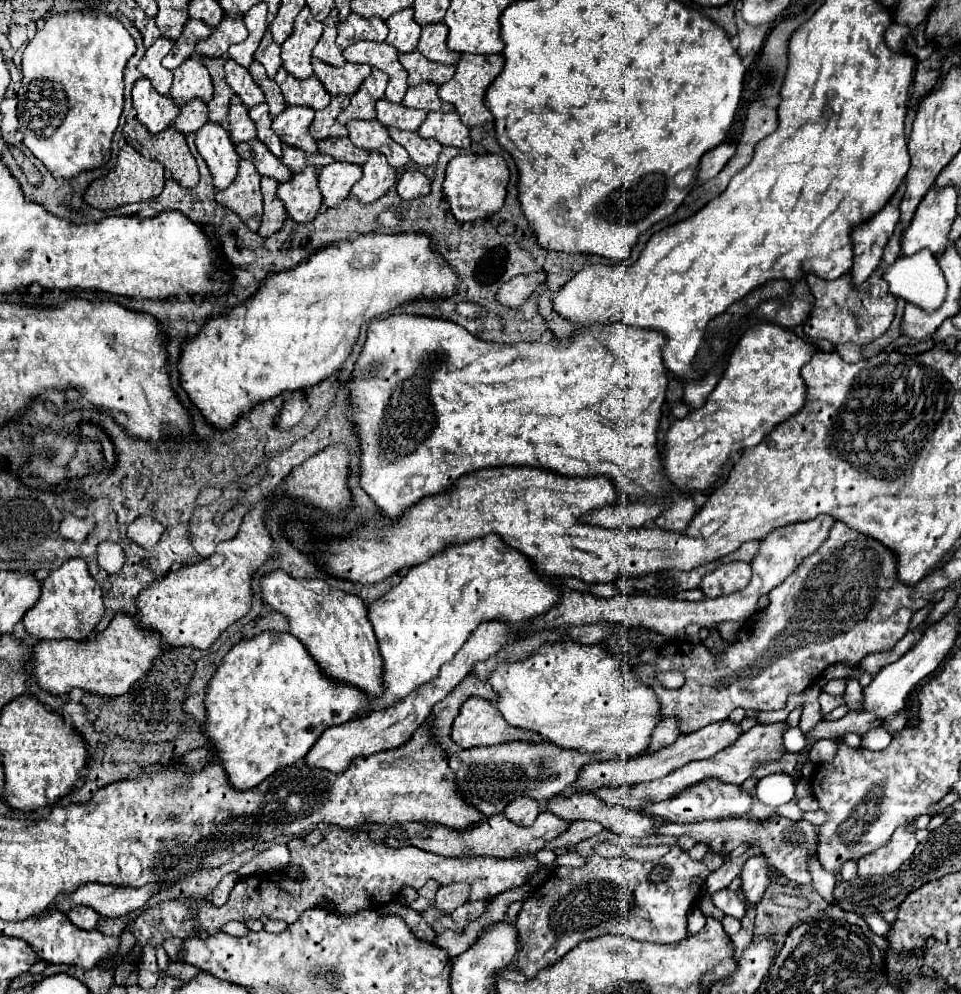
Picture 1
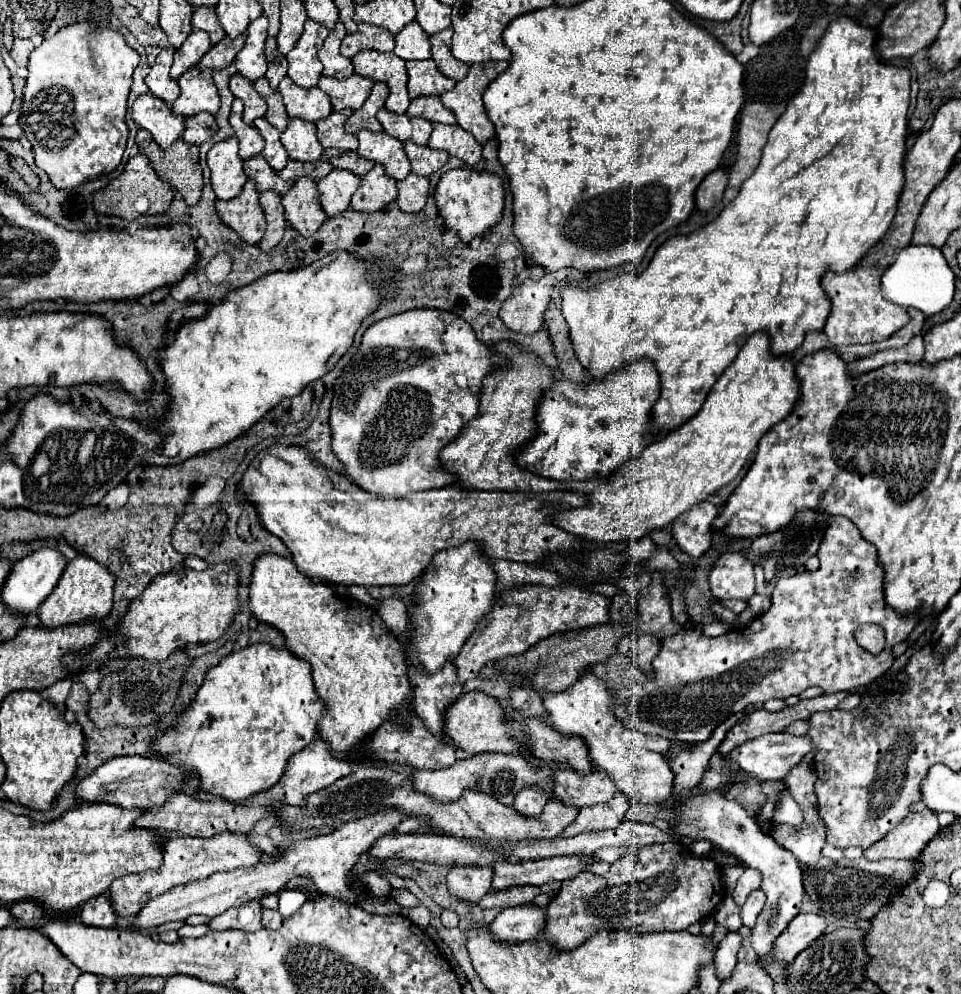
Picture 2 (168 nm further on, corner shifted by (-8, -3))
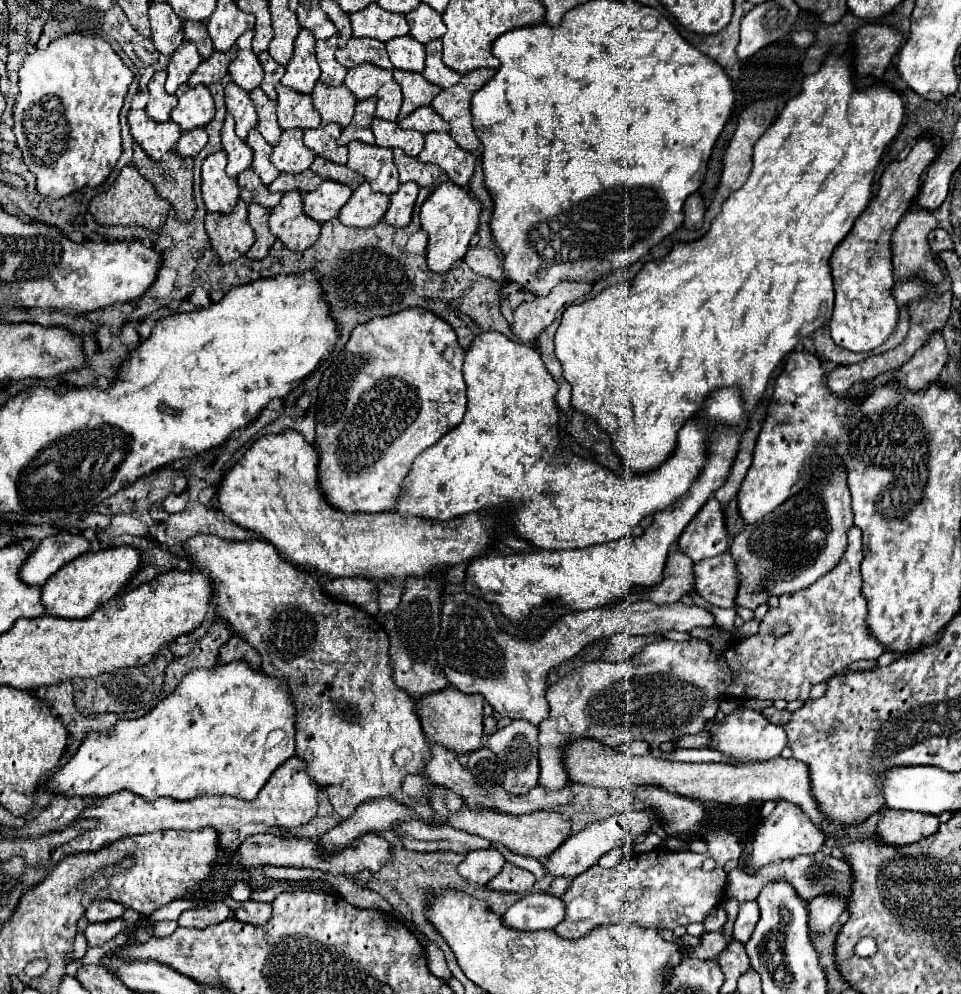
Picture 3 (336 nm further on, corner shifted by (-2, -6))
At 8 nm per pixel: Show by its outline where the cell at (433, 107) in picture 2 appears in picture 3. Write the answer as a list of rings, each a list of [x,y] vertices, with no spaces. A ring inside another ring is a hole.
[[[424,105],[410,113],[406,119],[398,123],[402,129],[416,129],[420,133],[430,133],[430,131],[450,131],[448,121],[444,121],[430,105]]]

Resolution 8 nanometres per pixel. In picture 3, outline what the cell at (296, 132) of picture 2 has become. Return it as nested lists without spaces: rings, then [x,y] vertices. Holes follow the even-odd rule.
[[[302,129],[282,131],[282,137],[270,155],[276,169],[286,173],[302,173],[310,169],[314,157],[316,155],[302,143]]]

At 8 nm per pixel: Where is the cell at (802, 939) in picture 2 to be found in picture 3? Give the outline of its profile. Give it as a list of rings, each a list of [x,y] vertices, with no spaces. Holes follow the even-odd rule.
[[[822,895],[810,901],[808,915],[810,915],[810,935],[826,933],[844,911],[844,899],[838,895]]]

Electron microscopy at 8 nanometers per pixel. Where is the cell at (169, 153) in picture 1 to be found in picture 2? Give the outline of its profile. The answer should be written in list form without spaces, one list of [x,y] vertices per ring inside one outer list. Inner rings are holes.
[[[138,130],[136,144],[140,154],[150,160],[158,178],[176,188],[188,206],[196,206],[202,192],[198,146],[186,146],[186,142],[178,140],[168,150],[160,150],[160,146],[146,130]]]

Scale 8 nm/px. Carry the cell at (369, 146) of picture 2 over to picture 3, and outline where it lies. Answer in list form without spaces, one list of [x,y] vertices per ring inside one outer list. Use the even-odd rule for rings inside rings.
[[[362,141],[348,143],[348,167],[364,175],[370,181],[372,189],[378,193],[392,195],[400,181],[396,173],[396,163],[390,149],[378,145],[364,145]]]

